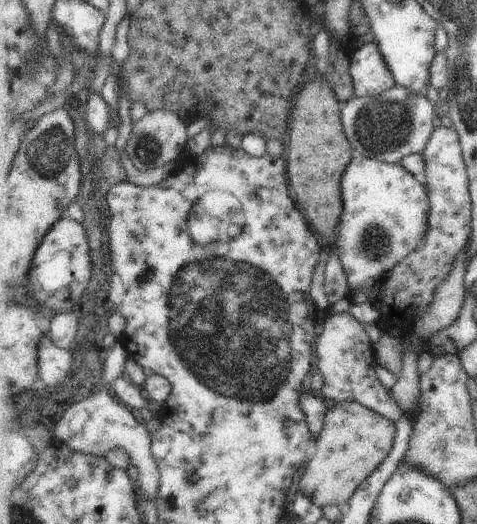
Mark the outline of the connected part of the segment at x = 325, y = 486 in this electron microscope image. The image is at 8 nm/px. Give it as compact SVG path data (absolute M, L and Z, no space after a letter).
M344 401L336 404L327 414L327 423L325 423L323 433L314 447L312 459L299 484L298 492L305 497L310 497L321 508L329 504L345 508L361 484L365 483L389 457L395 447L398 433L398 425L391 421L391 418L372 410L360 401Z

